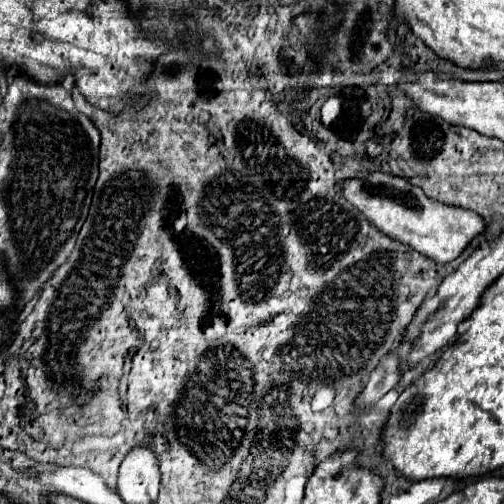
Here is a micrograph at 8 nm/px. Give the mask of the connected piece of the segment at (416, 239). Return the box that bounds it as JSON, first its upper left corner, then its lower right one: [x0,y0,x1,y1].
[341,172,485,264]

